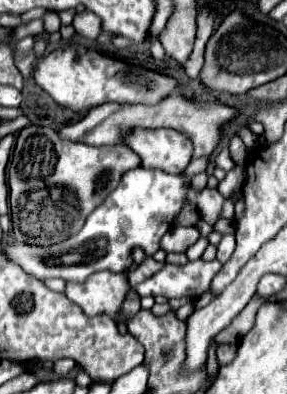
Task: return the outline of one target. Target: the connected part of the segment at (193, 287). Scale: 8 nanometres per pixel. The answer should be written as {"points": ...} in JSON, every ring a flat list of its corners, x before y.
{"points":[[191,261,187,265,171,265,167,263,159,273,145,279,137,285,137,293,141,297,157,297,163,295,167,299,171,297,201,297,209,287,213,277,219,273,223,263,215,261]]}

